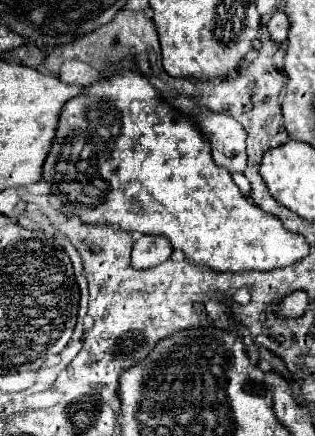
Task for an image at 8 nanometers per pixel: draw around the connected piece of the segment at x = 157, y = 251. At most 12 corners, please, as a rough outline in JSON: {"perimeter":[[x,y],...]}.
{"perimeter":[[141,236],[133,244],[133,268],[155,268],[173,248],[163,236]]}

